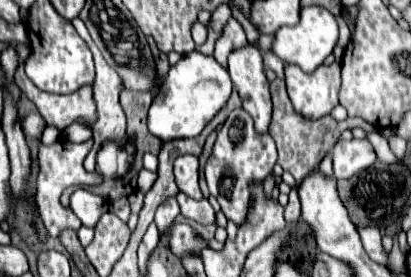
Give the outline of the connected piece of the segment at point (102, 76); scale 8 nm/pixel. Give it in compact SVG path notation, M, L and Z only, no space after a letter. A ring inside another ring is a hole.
M77 17L73 19L71 23L90 48L95 65L95 79L94 83L92 83L92 87L94 87L94 99L96 99L96 107L98 107L98 121L92 125L94 144L92 150L84 160L85 169L87 171L95 171L96 155L100 150L100 145L102 145L104 141L118 141L118 139L122 139L122 137L126 135L126 115L124 115L122 105L120 105L120 101L118 101L118 95L120 95L120 91L122 91L122 83L118 81L118 73L114 73L114 69L110 69L110 65L104 61L102 53L100 53L100 50L98 51L98 47L96 47L94 41L92 41L92 37L90 37L90 33L84 22Z

